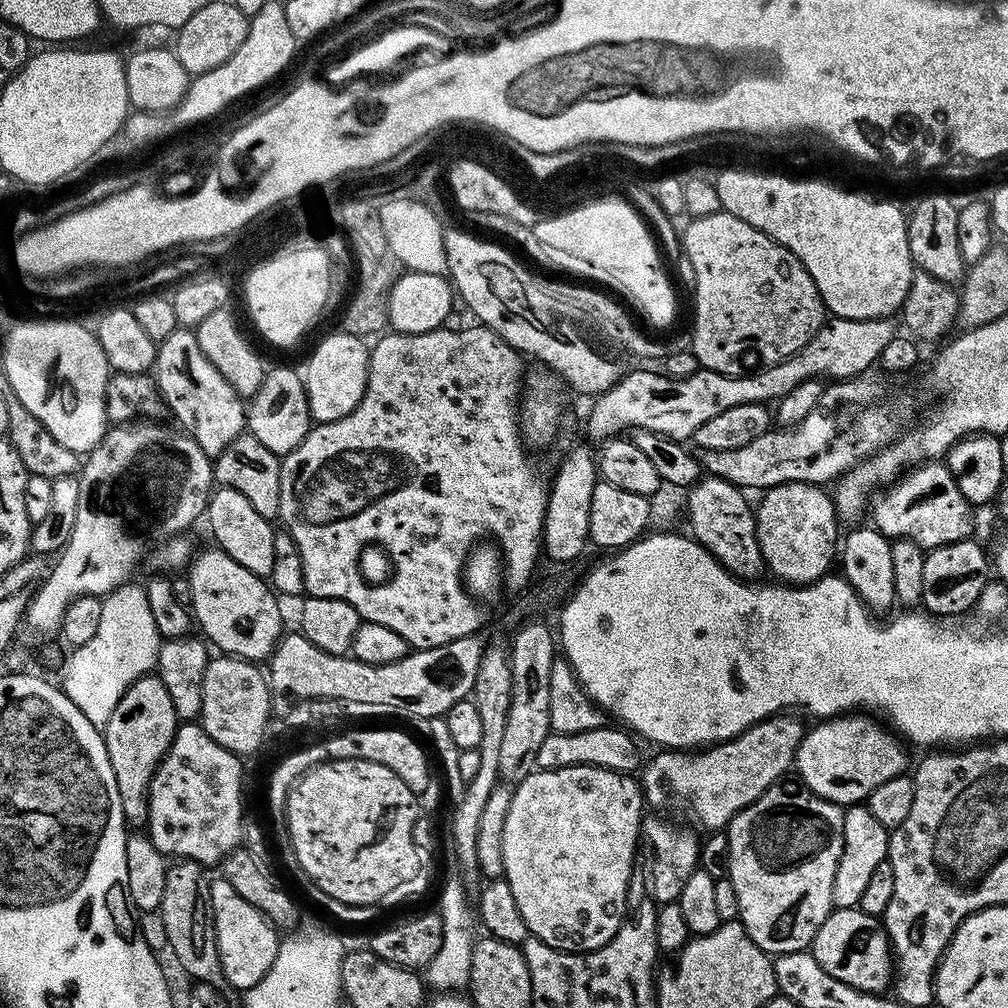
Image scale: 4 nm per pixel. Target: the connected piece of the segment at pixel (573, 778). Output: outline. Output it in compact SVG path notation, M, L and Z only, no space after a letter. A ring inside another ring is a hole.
M579 764L578 766L566 766L565 768L533 770L512 788L510 814L506 814L506 830L502 830L502 862L504 863L503 879L507 880L511 892L514 894L514 899L518 901L518 910L522 910L522 919L526 922L526 926L531 935L538 937L546 946L557 948L563 952L593 952L602 946L606 946L606 942L610 942L610 938L614 938L614 934L620 929L620 925L624 923L626 913L630 908L630 903L628 904L628 883L632 880L632 863L636 860L636 848L638 849L638 845L641 843L640 825L642 823L642 817L640 817L640 815L642 815L643 812L646 812L646 801L639 779L637 779L635 775L627 772L615 772L614 770L606 770L605 768L599 768L598 766Z

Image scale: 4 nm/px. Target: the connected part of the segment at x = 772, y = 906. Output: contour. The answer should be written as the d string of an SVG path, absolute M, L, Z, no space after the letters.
M781 779L772 784L729 822L726 829L730 842L730 866L727 878L737 895L739 921L746 934L764 952L773 957L805 951L818 934L818 926L826 922L832 911L834 874L838 858L842 858L844 808L830 802L801 784L799 779Z

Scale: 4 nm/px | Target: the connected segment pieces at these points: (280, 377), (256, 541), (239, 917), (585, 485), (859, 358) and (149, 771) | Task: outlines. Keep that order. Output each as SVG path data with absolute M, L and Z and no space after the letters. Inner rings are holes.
M269 367L264 374L262 386L250 398L246 408L246 428L262 446L274 450L278 457L285 457L293 452L306 438L313 427L310 406L304 389L304 377L292 368Z
M217 487L209 495L208 507L206 509L206 521L208 528L212 531L215 547L220 551L230 554L238 566L246 566L255 576L268 578L272 575L274 566L274 531L273 521L262 518L250 502L246 502L246 497L238 494L238 490L233 488Z
M216 878L211 881L208 890L208 901L212 907L212 917L214 918L214 930L218 938L218 954L222 962L225 981L239 990L253 988L262 978L266 978L266 970L274 966L274 958L280 949L281 937L271 920L267 920L261 912L230 882L222 878Z
M572 448L568 452L568 457L560 464L560 469L556 472L556 477L550 480L550 487L548 488L548 505L544 511L544 530L542 533L542 552L545 557L549 556L552 560L576 560L584 552L584 547L589 547L590 541L588 538L588 530L590 524L590 498L594 496L594 486L598 483L598 460L588 448Z
M832 316L825 319L820 329L810 338L808 345L793 356L780 360L777 364L769 364L759 370L753 370L743 376L727 376L707 370L697 370L688 376L672 376L659 372L627 372L621 375L613 388L607 388L605 392L599 393L592 404L592 409L588 412L588 432L596 439L596 442L603 442L609 438L619 437L629 430L645 428L651 432L656 432L660 436L669 436L671 440L688 442L693 439L695 431L704 423L722 414L723 411L742 404L756 404L778 402L794 386L802 386L802 382L807 380L820 380L829 376L829 381L850 380L853 376L863 376L869 370L871 364L875 365L880 359L882 350L886 350L886 345L898 334L898 328L892 325L891 319L879 316L873 320L855 320L854 318L842 318Z
M155 674L139 676L118 698L106 726L102 729L106 754L118 782L118 794L122 798L124 819L129 825L148 823L148 787L152 775L160 764L173 734L178 727L178 717L166 686Z

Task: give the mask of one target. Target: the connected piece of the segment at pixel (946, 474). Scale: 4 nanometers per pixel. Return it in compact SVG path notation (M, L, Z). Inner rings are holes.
M924 462L904 473L895 484L883 489L870 508L877 532L889 538L913 540L925 550L969 539L973 505L969 504L944 462Z

